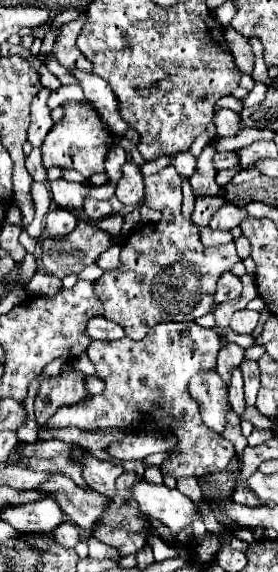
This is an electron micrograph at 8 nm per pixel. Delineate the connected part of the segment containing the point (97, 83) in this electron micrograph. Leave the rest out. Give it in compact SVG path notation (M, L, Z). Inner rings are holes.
M69 71L69 73L77 77L85 97L95 103L101 119L111 127L111 131L115 131L117 137L123 137L129 131L129 123L121 117L121 103L111 91L111 85L99 75L89 71Z

